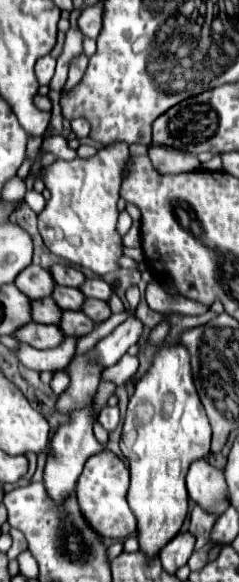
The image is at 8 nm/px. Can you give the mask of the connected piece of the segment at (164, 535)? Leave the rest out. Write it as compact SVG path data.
M170 343L156 351L148 371L136 383L136 391L130 397L126 409L126 421L122 427L120 439L122 455L128 459L130 465L130 489L128 489L128 503L138 519L138 539L140 549L148 555L158 555L158 549L172 539L188 513L188 491L184 485L188 467L194 459L208 457L210 453L210 423L196 393L192 381L192 367L190 367L190 353L182 343Z

